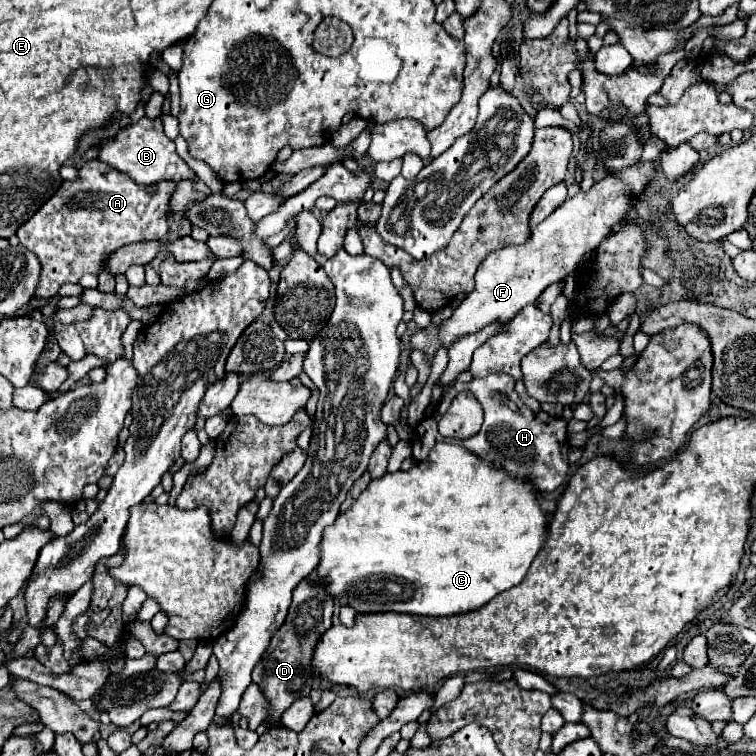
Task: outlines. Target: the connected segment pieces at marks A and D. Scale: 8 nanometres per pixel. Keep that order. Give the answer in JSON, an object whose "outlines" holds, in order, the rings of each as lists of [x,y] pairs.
{"outlines":[[[[93,159],[87,161],[81,169],[77,179],[73,181],[63,181],[61,187],[55,191],[55,195],[27,221],[23,227],[17,229],[17,237],[23,247],[33,251],[43,265],[41,281],[35,291],[37,297],[53,297],[57,295],[57,289],[63,283],[77,283],[83,273],[101,273],[103,259],[127,245],[127,243],[137,243],[137,241],[151,241],[151,239],[161,239],[167,233],[167,213],[169,213],[169,201],[171,195],[175,193],[179,183],[173,181],[159,181],[157,193],[149,195],[143,185],[137,185],[129,175]]],[[[303,581],[293,591],[293,603],[289,607],[287,619],[281,629],[273,635],[271,645],[263,653],[261,661],[253,669],[253,681],[265,691],[267,699],[271,699],[271,725],[279,723],[279,715],[299,697],[309,695],[313,683],[313,653],[323,637],[323,633],[331,627],[333,617],[333,599],[325,593],[325,589],[317,583],[311,585]]]]}

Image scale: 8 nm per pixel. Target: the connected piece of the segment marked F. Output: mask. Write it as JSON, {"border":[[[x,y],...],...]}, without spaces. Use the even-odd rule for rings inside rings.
{"border":[[[647,161],[619,173],[609,173],[605,179],[597,181],[589,193],[579,191],[577,195],[569,197],[561,207],[557,207],[545,221],[541,221],[531,231],[527,243],[493,251],[477,269],[477,285],[467,295],[467,299],[459,303],[459,307],[449,319],[441,321],[439,325],[431,323],[429,327],[415,331],[409,339],[411,349],[419,349],[427,361],[433,361],[439,349],[449,349],[457,339],[477,333],[487,325],[507,323],[525,305],[535,303],[543,289],[571,275],[577,269],[581,257],[587,251],[595,249],[611,233],[611,229],[621,223],[625,209],[629,207],[629,199],[643,191],[647,181],[653,177],[653,171],[653,161]]]}

